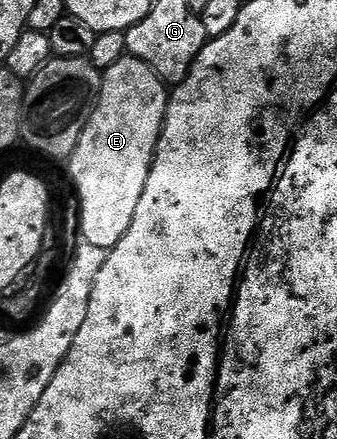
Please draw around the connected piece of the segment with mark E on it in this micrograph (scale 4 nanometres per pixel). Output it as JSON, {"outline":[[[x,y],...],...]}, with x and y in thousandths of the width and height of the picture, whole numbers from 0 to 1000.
{"outline":[[[371,130],[353,134],[338,148],[326,148],[320,162],[306,164],[297,185],[297,228],[285,232],[279,248],[279,276],[273,289],[255,292],[249,308],[249,326],[231,328],[226,342],[223,376],[226,376],[226,419],[231,431],[249,435],[249,526],[255,540],[246,551],[267,558],[291,558],[306,572],[329,572],[335,563],[350,558],[350,549],[362,549],[362,540],[374,540],[374,531],[386,522],[386,513],[398,503],[398,485],[409,476],[409,458],[421,458],[421,431],[433,431],[433,412],[439,396],[451,383],[451,360],[463,353],[463,333],[475,319],[475,296],[487,289],[487,269],[499,255],[501,210],[493,205],[493,191],[451,155],[436,153],[418,134]]]}

